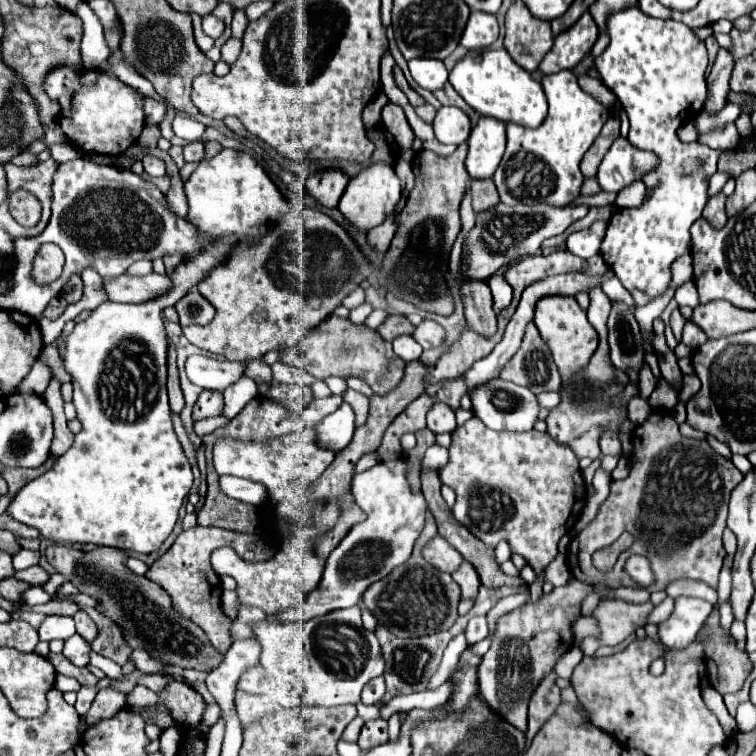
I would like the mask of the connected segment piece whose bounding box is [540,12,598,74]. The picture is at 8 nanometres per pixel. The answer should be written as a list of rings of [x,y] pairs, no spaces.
[[[586,12],[572,28],[562,32],[562,36],[556,36],[552,50],[544,56],[540,64],[540,70],[544,74],[554,74],[560,70],[576,68],[584,60],[584,56],[592,50],[596,40],[598,40],[598,26]]]

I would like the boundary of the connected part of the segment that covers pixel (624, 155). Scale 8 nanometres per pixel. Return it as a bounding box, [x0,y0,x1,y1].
[596,138,654,192]

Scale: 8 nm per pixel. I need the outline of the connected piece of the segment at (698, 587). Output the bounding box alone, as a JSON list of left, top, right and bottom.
[666,580,718,604]

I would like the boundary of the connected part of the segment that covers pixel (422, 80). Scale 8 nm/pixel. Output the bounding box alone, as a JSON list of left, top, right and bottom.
[408,58,448,92]

